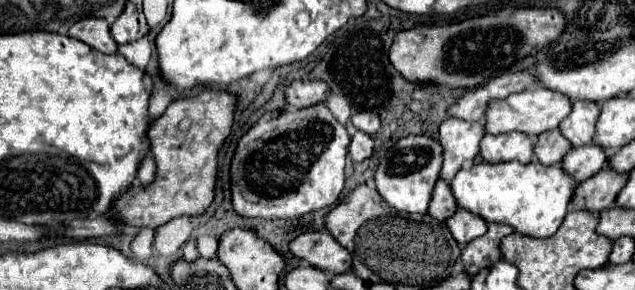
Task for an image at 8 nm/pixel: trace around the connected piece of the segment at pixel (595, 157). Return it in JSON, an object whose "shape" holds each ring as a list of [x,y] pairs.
{"shape":[[[589,143],[589,145],[583,145],[583,147],[569,151],[563,157],[561,167],[567,175],[577,179],[577,183],[581,183],[583,179],[589,179],[599,169],[603,169],[605,161],[607,161],[607,153],[601,151],[597,145]]]}

